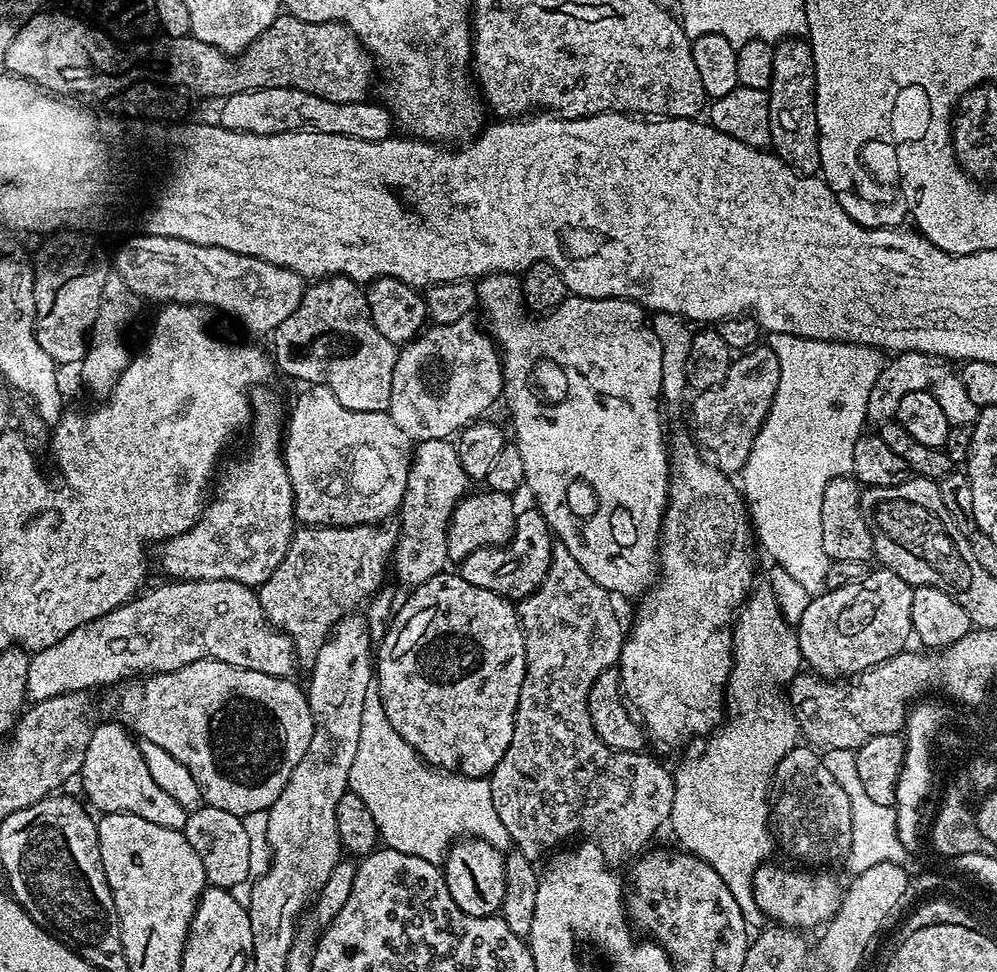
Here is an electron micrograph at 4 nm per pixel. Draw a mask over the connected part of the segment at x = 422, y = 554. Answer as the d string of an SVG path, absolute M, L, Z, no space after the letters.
M421 440L415 445L412 464L408 468L408 485L404 491L404 500L398 513L398 535L392 556L392 568L402 583L409 589L417 588L422 582L434 578L445 571L448 559L448 522L452 519L461 500L469 495L470 481L462 462L458 462L455 443L447 440Z

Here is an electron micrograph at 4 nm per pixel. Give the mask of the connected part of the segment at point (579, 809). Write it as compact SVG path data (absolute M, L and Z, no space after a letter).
M556 542L552 546L550 570L546 574L546 578L542 578L538 590L531 592L518 604L520 625L524 631L524 645L526 646L526 674L522 682L522 694L518 698L514 738L510 738L510 746L506 750L506 754L502 754L502 762L498 762L498 766L494 766L490 777L490 790L494 798L494 810L498 810L498 818L502 818L502 826L506 826L515 851L526 854L526 858L533 862L539 861L538 858L543 852L551 853L577 838L595 838L600 847L604 849L607 859L612 862L615 862L619 856L633 855L632 857L635 857L641 851L639 848L660 827L664 828L671 818L671 806L674 804L675 794L673 773L669 770L667 772L654 757L648 756L649 754L644 752L615 752L610 746L606 746L606 742L602 742L602 738L598 736L590 722L590 690L601 670L617 667L620 651L626 639L625 629L623 627L620 629L620 620L616 617L616 608L612 605L612 600L613 597L610 593L602 586L598 586L598 582L594 582L594 578L590 578L590 574L586 574L586 570L582 570L582 566L578 566L574 554L570 554L570 550L566 550L564 544Z

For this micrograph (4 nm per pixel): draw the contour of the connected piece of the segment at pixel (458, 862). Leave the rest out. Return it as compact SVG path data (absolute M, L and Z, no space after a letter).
M461 838L448 849L442 865L444 881L450 890L450 898L454 898L454 902L458 902L466 914L494 916L499 913L502 898L506 894L504 858L505 853L501 849L479 838Z

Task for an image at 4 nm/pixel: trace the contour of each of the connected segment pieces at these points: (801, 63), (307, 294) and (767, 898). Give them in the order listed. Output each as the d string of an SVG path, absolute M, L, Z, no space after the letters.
M785 38L774 48L774 78L771 88L767 89L770 102L771 151L784 163L801 174L820 172L820 131L816 117L816 71L812 61L812 46L804 38Z
M330 276L309 283L305 287L298 310L294 310L294 314L290 314L290 318L286 318L282 326L270 333L270 340L270 352L279 371L281 368L286 375L293 376L296 380L305 380L303 383L308 386L326 386L334 394L334 398L338 398L338 402L346 406L346 410L388 411L398 348L386 338L382 338L382 334L378 334L370 318L365 289L357 281L345 276Z
M772 862L765 863L759 871L757 871L754 874L754 878L752 879L752 889L754 890L756 894L756 900L760 904L760 910L764 913L765 917L769 921L775 922L777 925L783 926L785 928L790 928L793 930L805 930L804 928L816 928L819 929L821 926L827 925L828 921L831 920L837 911L840 909L840 904L842 901L842 888L835 884L834 881L831 880L830 877L824 876L828 874L813 874L811 871L808 870L800 870L804 872L787 872L784 868L775 868L774 865L772 865Z

